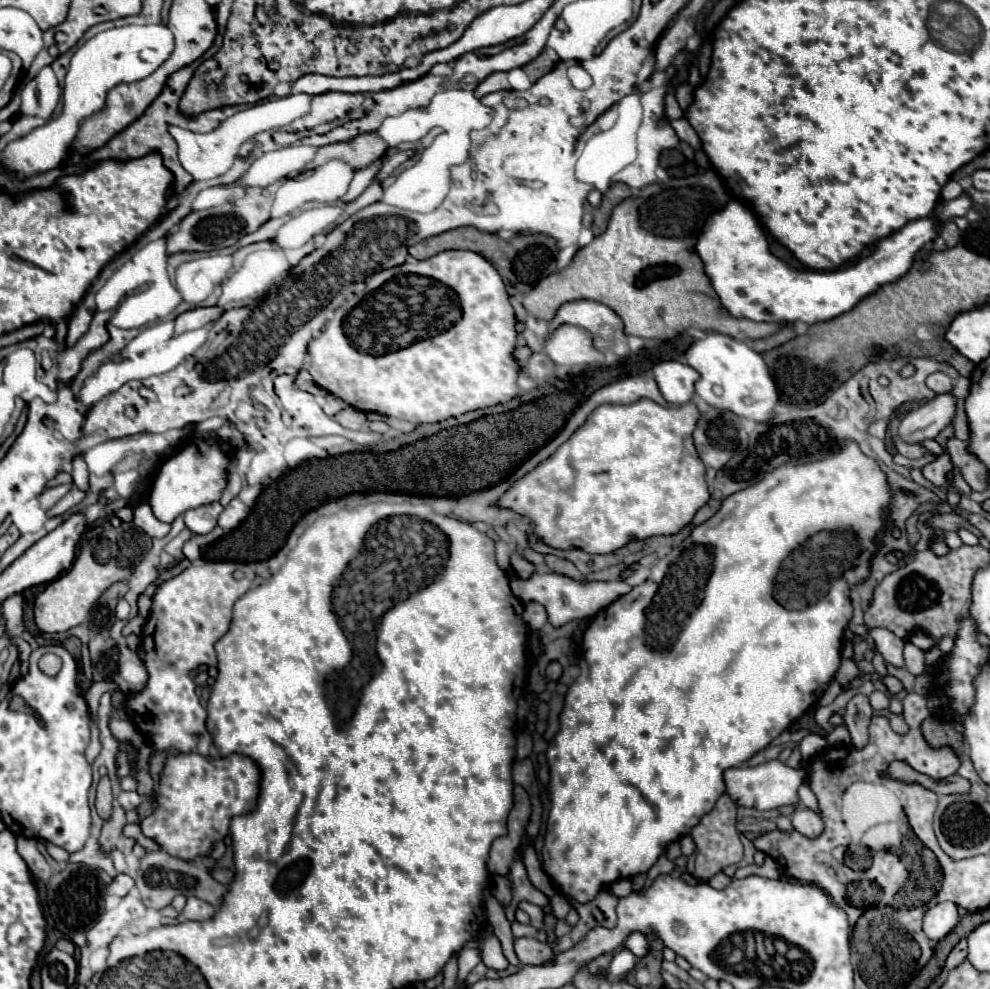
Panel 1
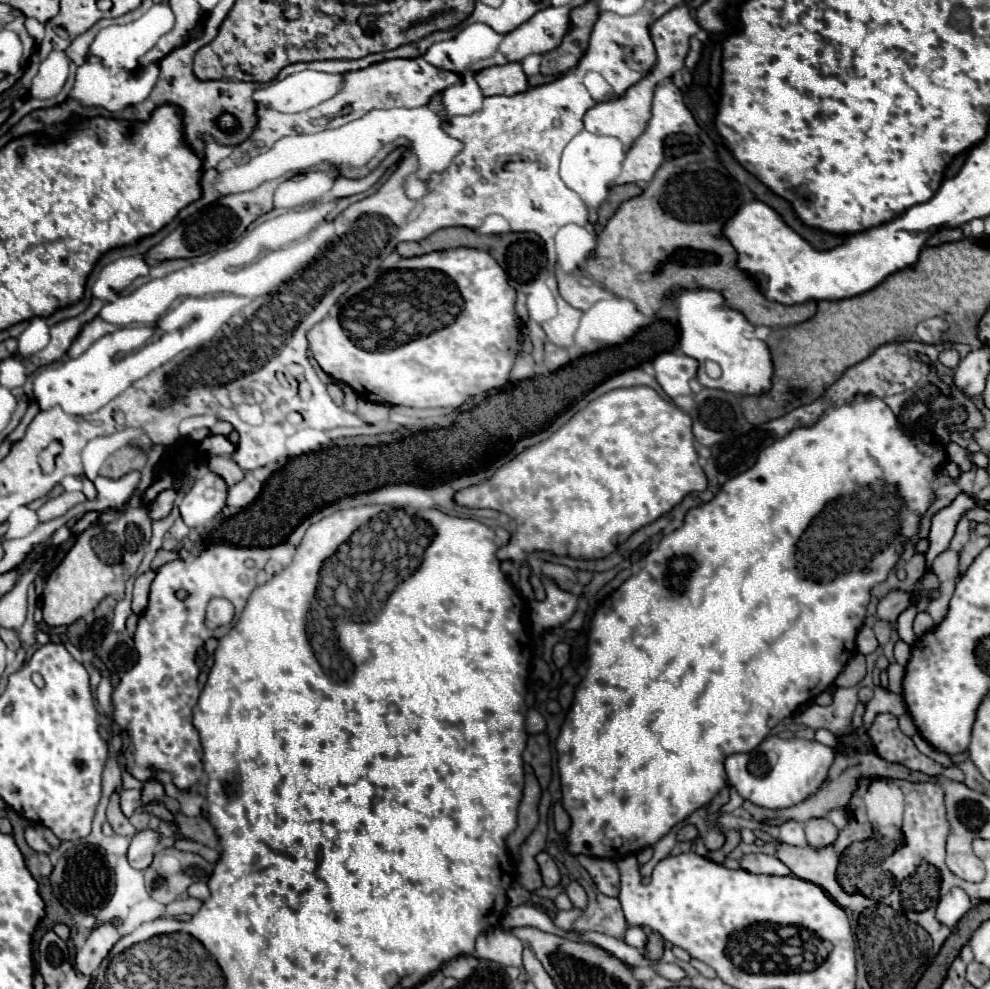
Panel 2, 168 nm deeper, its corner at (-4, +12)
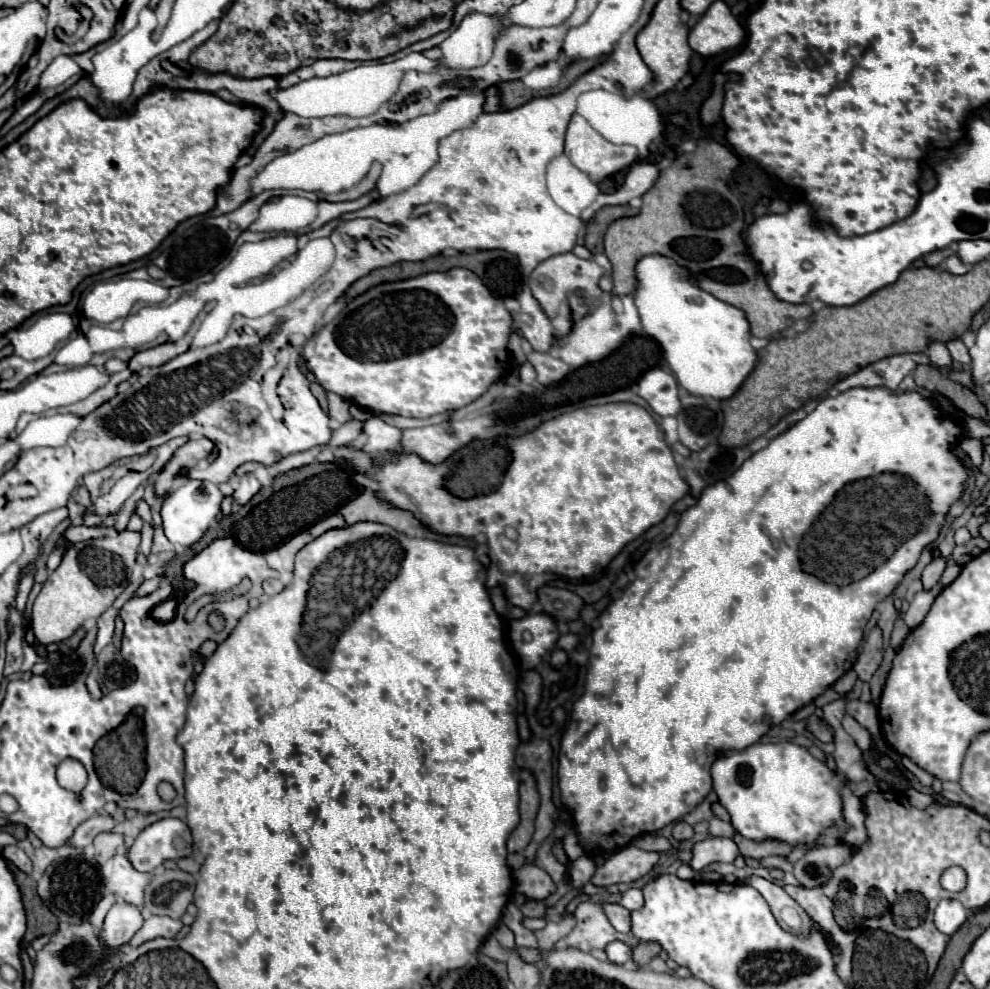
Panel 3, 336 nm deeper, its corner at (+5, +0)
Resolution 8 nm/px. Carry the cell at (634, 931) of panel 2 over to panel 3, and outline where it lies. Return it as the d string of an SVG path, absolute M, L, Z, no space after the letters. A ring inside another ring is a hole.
M613 942L613 944L609 944L609 946L605 948L605 952L607 952L609 960L615 962L615 964L625 964L625 962L631 960L631 948L629 948L627 944L623 944L623 942Z

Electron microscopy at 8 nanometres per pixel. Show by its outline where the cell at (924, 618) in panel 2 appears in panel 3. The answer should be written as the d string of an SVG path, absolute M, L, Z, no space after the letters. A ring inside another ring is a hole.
M935 586L933 590L929 590L929 592L923 592L923 590L921 590L921 592L915 594L913 602L909 604L909 608L907 608L905 616L903 616L905 624L907 624L911 630L917 628L917 626L921 624L921 620L925 620L927 612L931 610L931 604L933 604L933 600L935 600L935 594L937 594L937 586Z

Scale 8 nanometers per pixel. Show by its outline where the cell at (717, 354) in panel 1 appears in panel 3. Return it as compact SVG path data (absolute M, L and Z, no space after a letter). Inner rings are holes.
M663 256L641 258L637 264L637 280L639 284L633 298L635 306L639 308L643 330L661 344L663 356L675 372L677 382L693 396L705 396L715 400L731 398L741 388L743 380L749 376L757 362L757 354L749 344L751 332L745 314L739 308L717 300L709 292L699 290L687 272L681 272L681 268L673 264L673 260L665 260Z

